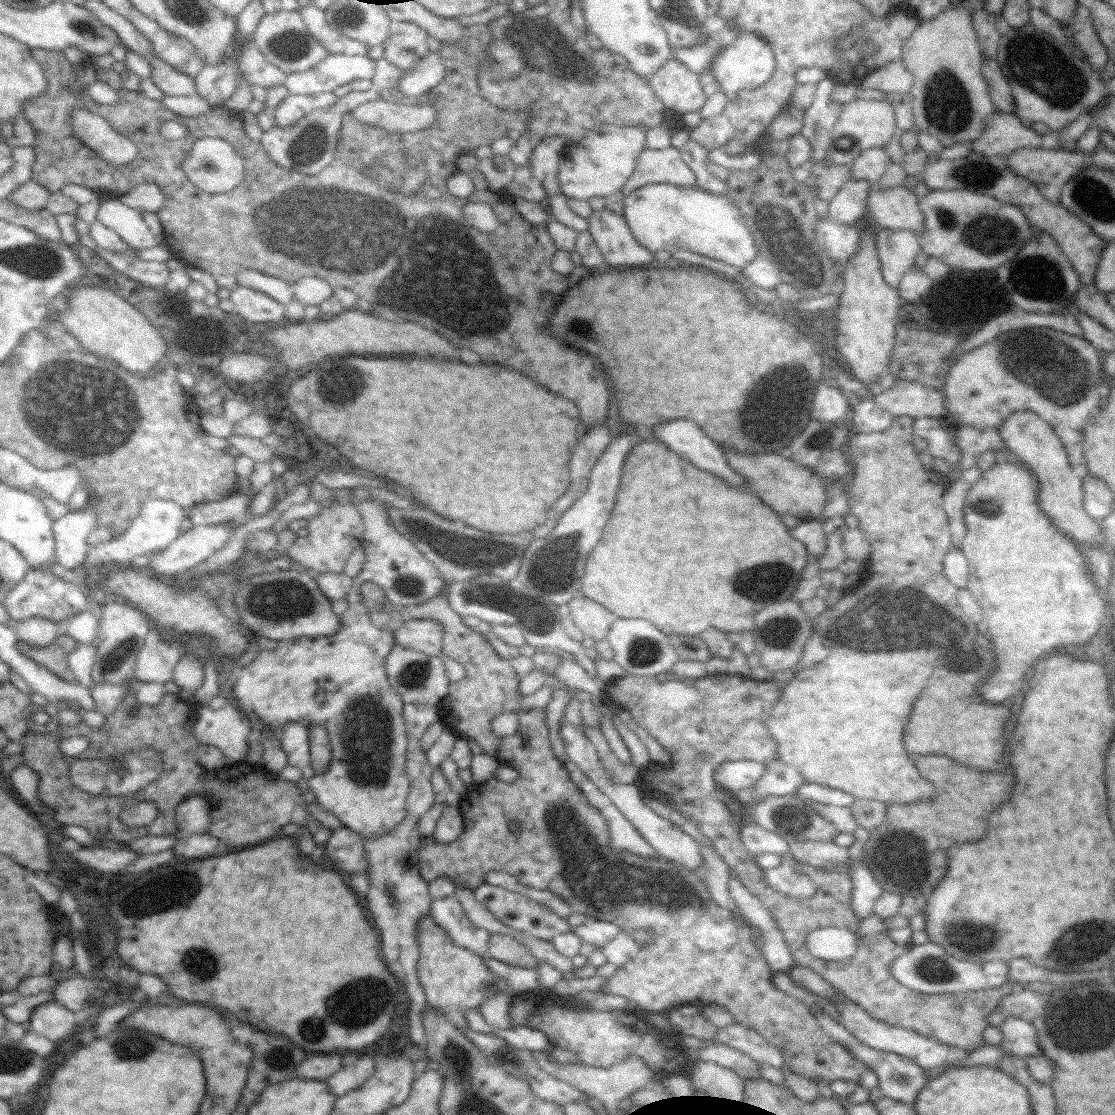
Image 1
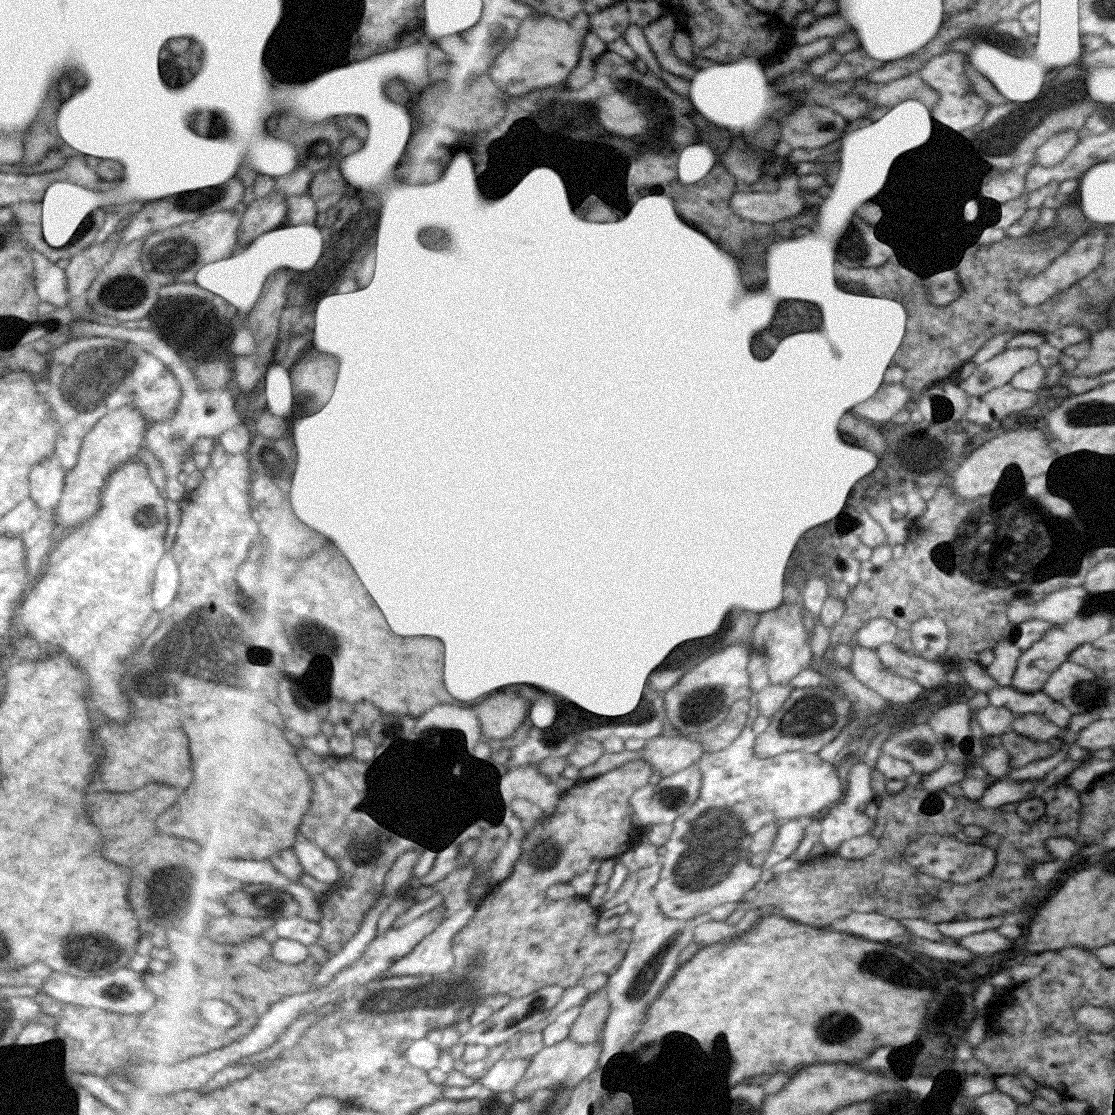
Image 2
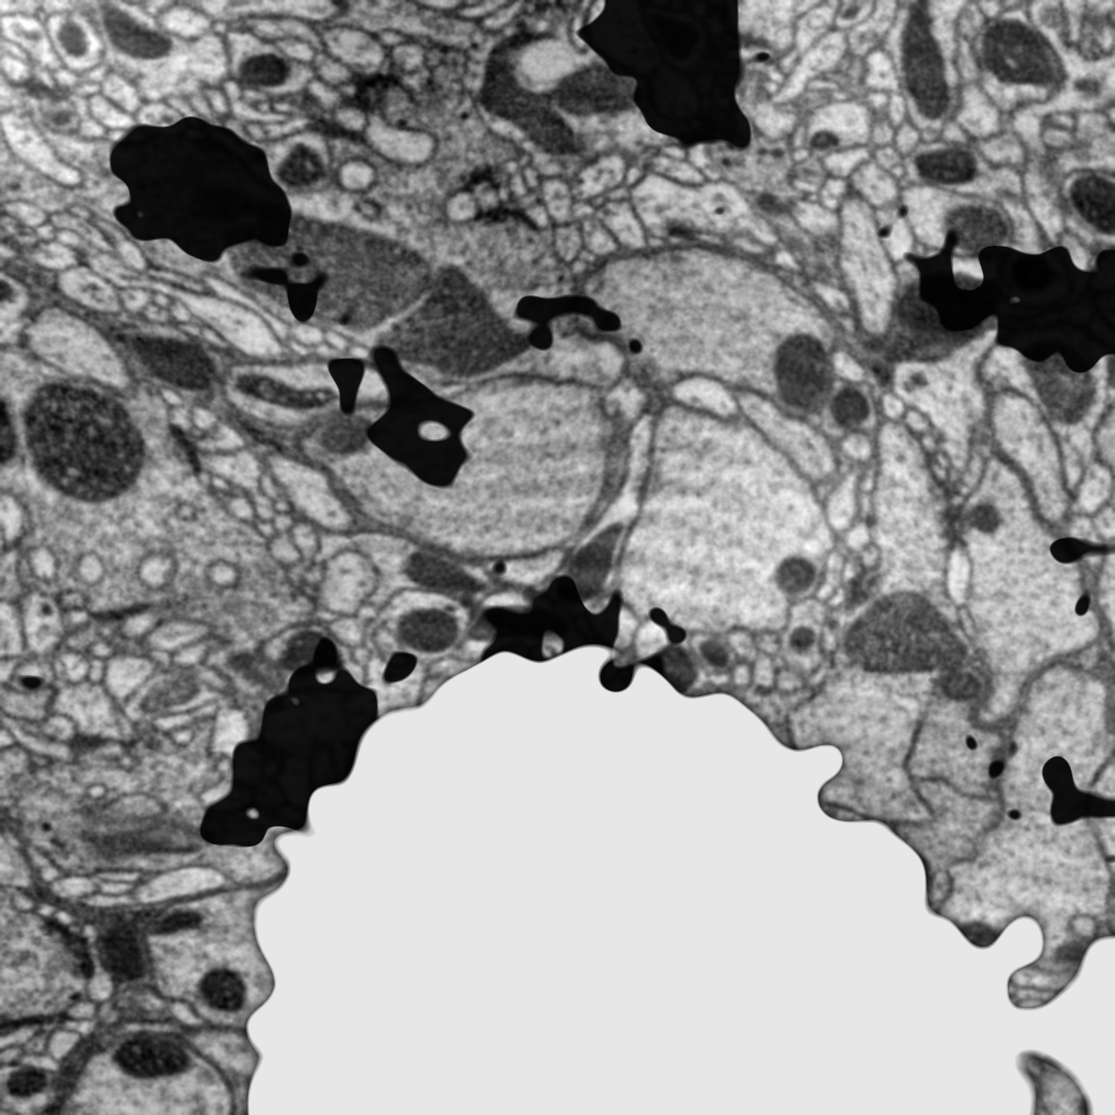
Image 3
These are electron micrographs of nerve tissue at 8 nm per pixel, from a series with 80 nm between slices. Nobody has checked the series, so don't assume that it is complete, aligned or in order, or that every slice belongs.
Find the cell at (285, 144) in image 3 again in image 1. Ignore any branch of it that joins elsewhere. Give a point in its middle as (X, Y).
(310, 145)

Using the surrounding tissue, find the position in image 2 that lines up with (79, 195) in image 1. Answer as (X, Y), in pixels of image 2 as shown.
(1057, 342)

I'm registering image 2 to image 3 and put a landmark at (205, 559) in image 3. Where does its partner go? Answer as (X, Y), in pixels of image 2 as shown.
(892, 624)

